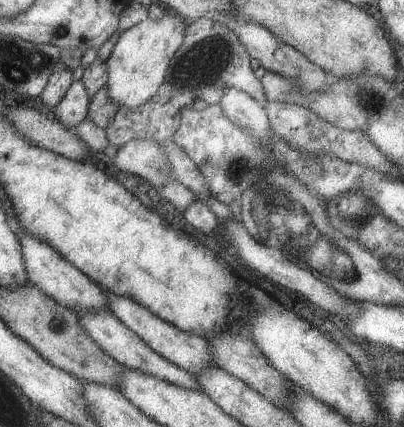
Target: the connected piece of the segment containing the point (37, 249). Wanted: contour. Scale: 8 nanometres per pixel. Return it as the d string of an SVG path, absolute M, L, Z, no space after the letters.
M17 228L15 236L21 244L21 256L25 262L25 272L27 280L35 284L43 294L53 298L65 308L71 308L75 312L97 312L107 306L107 300L103 296L103 288L97 286L89 276L85 276L81 270L77 270L71 262L67 262L59 252L51 248L51 244L39 240L37 236L29 234L25 228Z

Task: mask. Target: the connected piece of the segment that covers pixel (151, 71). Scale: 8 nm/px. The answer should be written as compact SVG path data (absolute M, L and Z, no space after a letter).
M167 10L165 16L159 20L147 18L125 30L107 58L107 94L111 102L127 110L133 110L145 104L149 98L153 98L165 80L165 72L169 68L173 54L185 38L185 30L187 20L183 20L183 16L171 10Z

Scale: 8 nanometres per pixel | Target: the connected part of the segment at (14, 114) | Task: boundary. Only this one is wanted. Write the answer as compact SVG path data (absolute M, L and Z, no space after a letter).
M7 108L5 116L25 140L33 142L43 150L51 150L75 162L87 156L85 142L71 128L65 128L59 120L49 120L39 110Z

